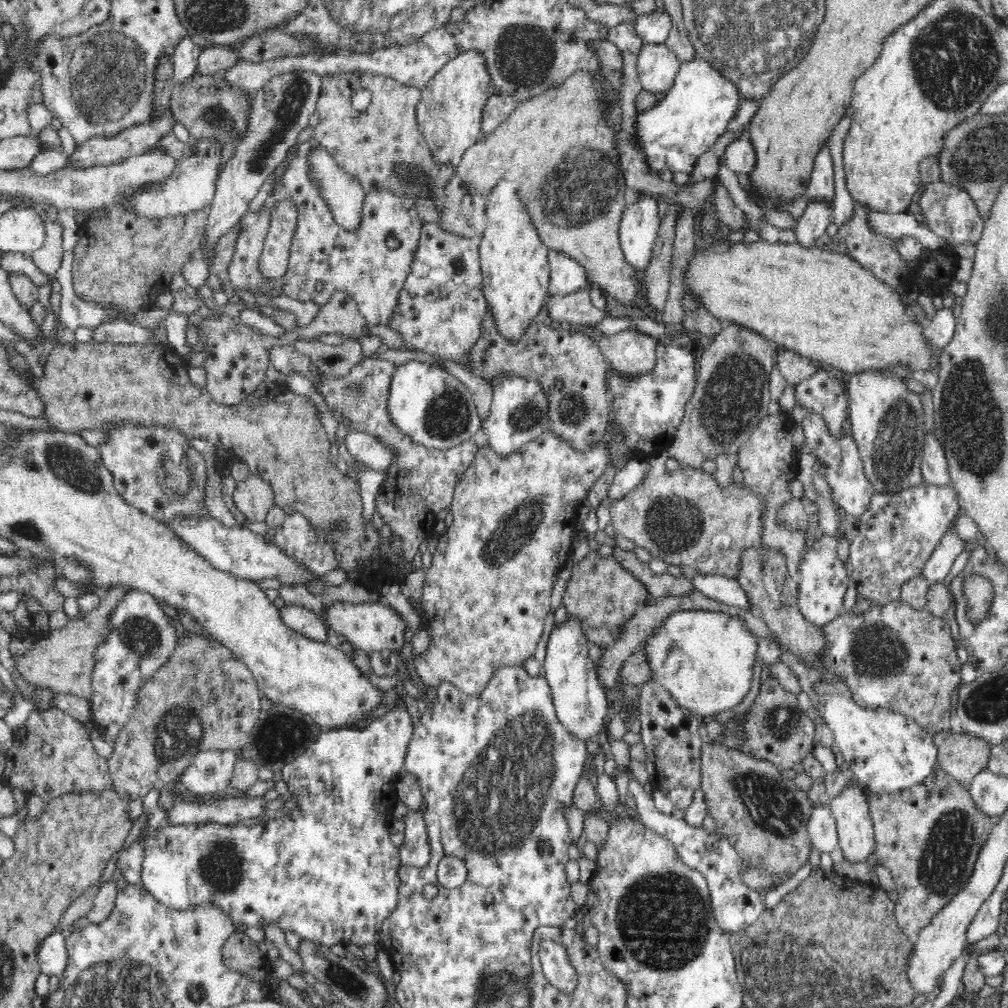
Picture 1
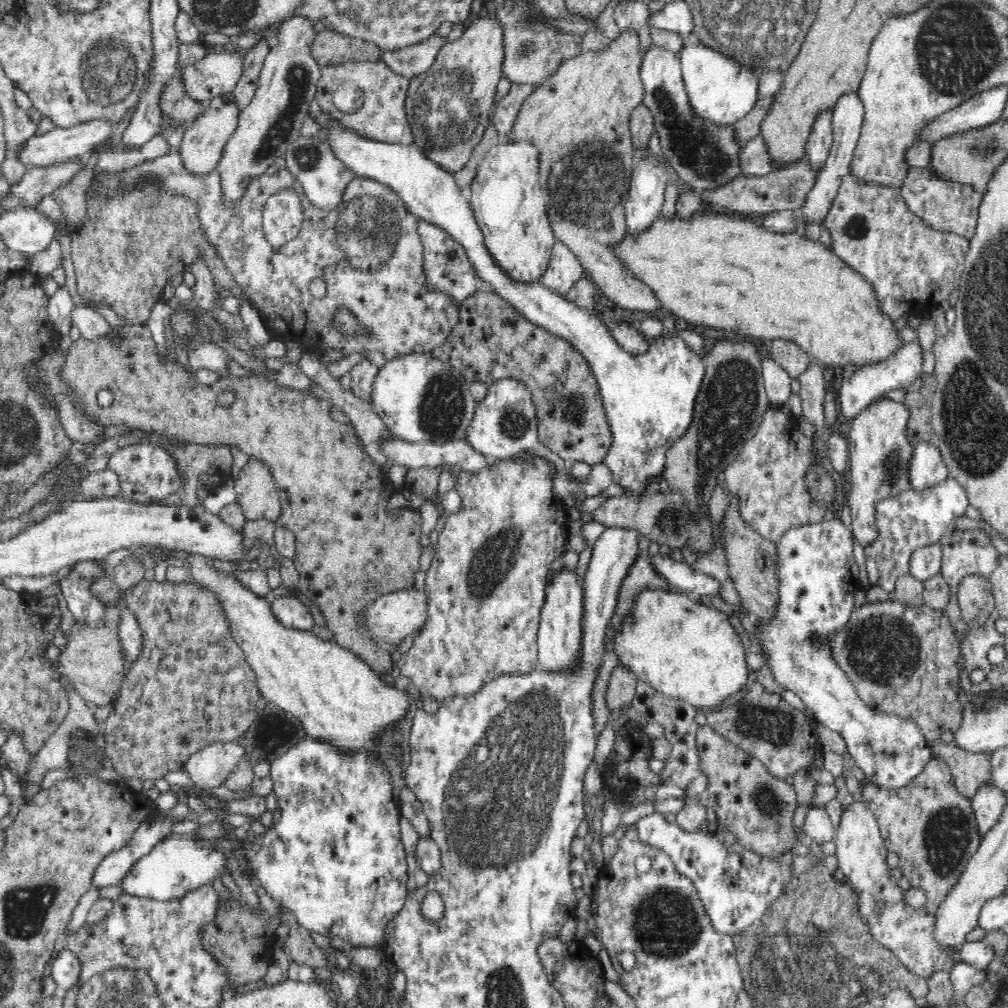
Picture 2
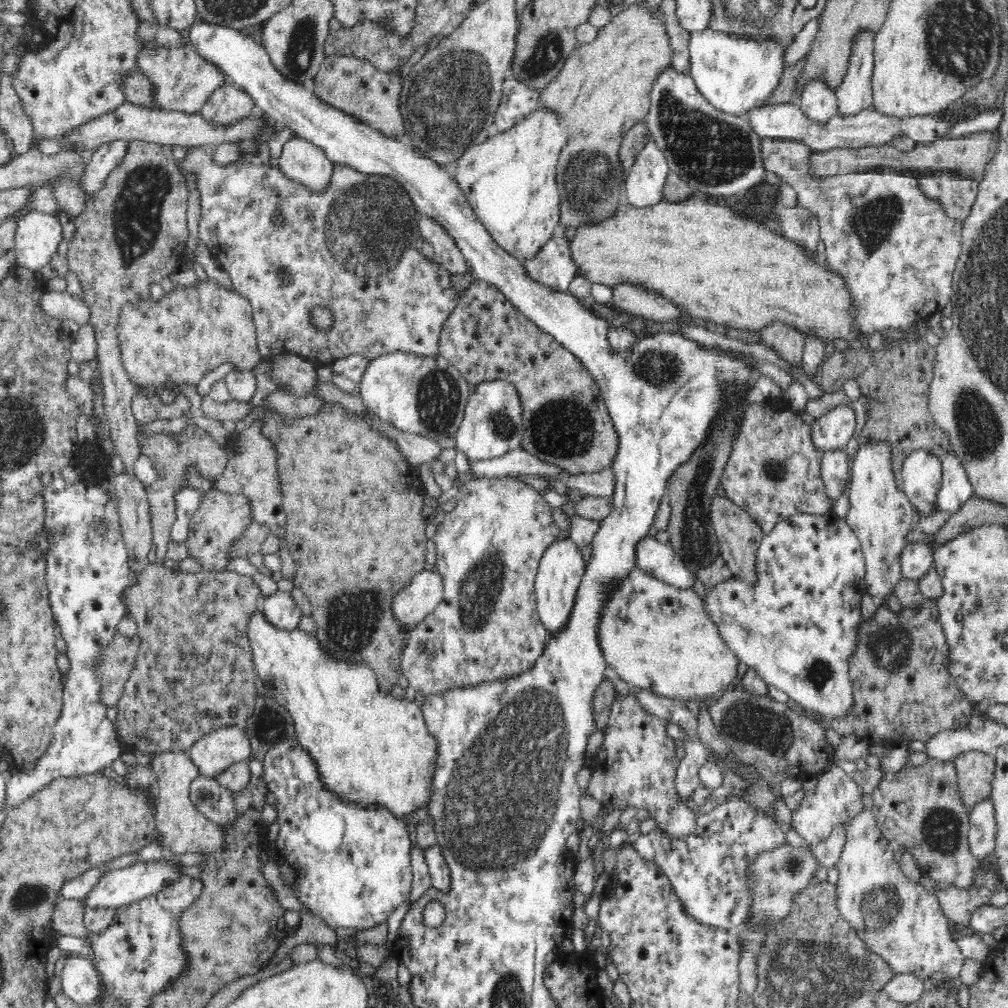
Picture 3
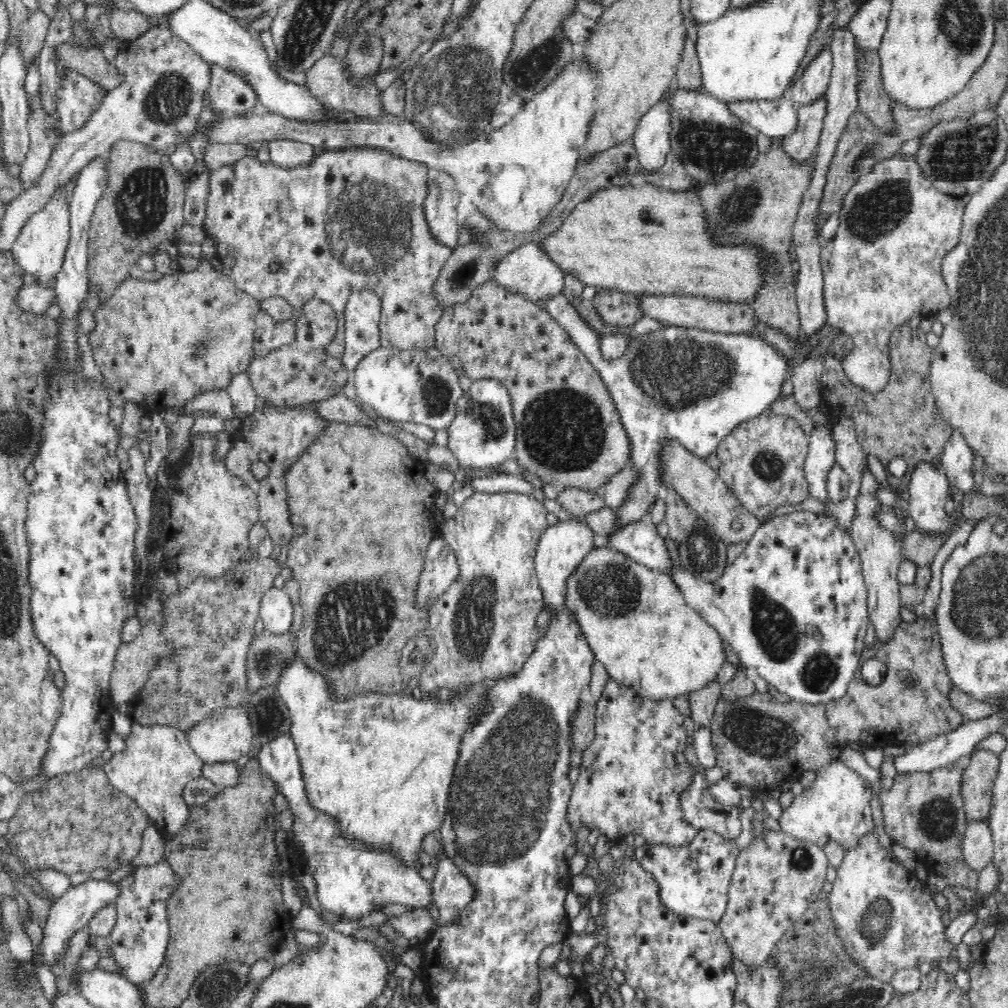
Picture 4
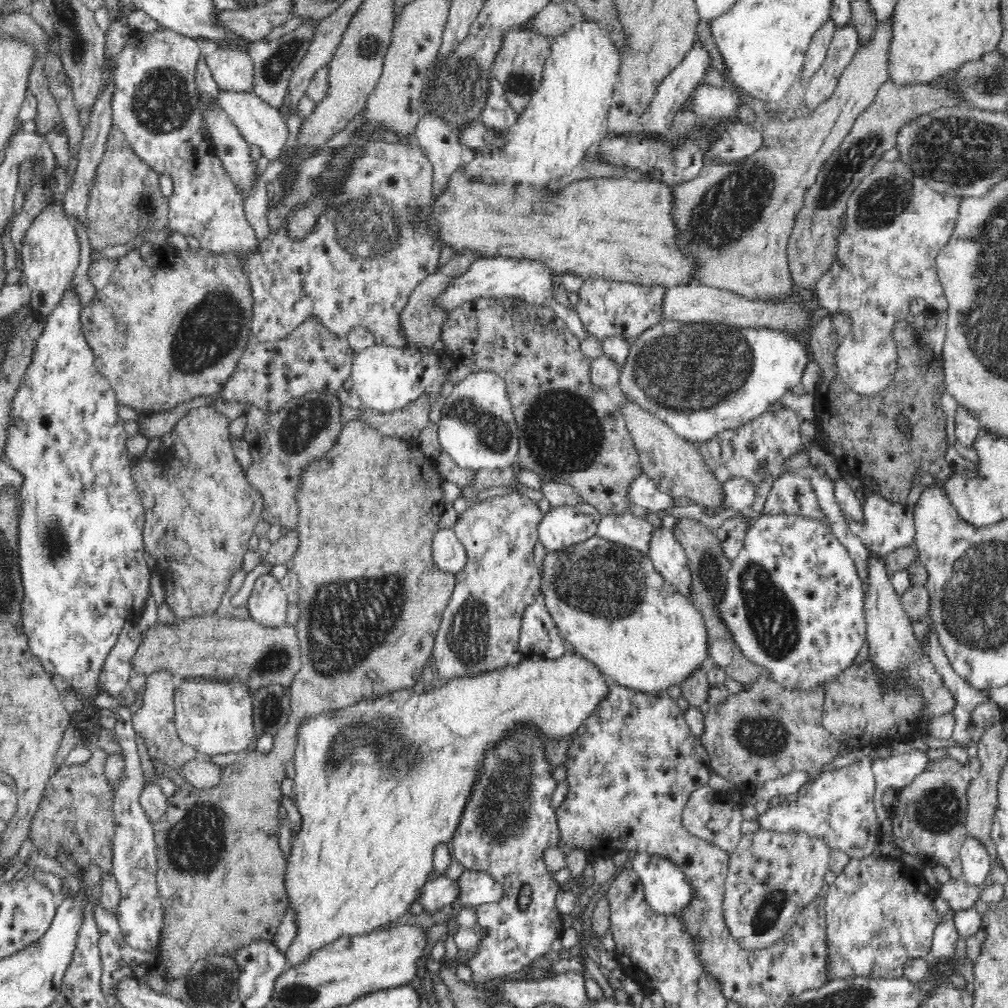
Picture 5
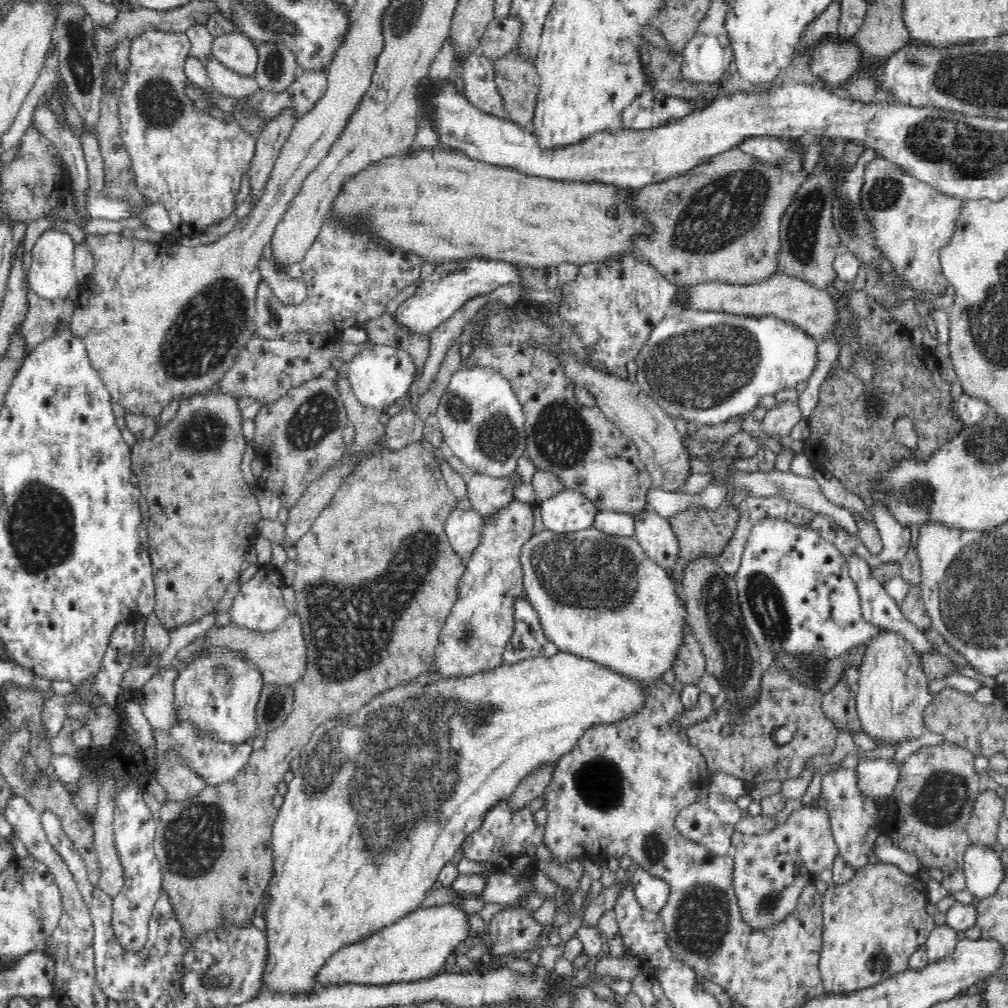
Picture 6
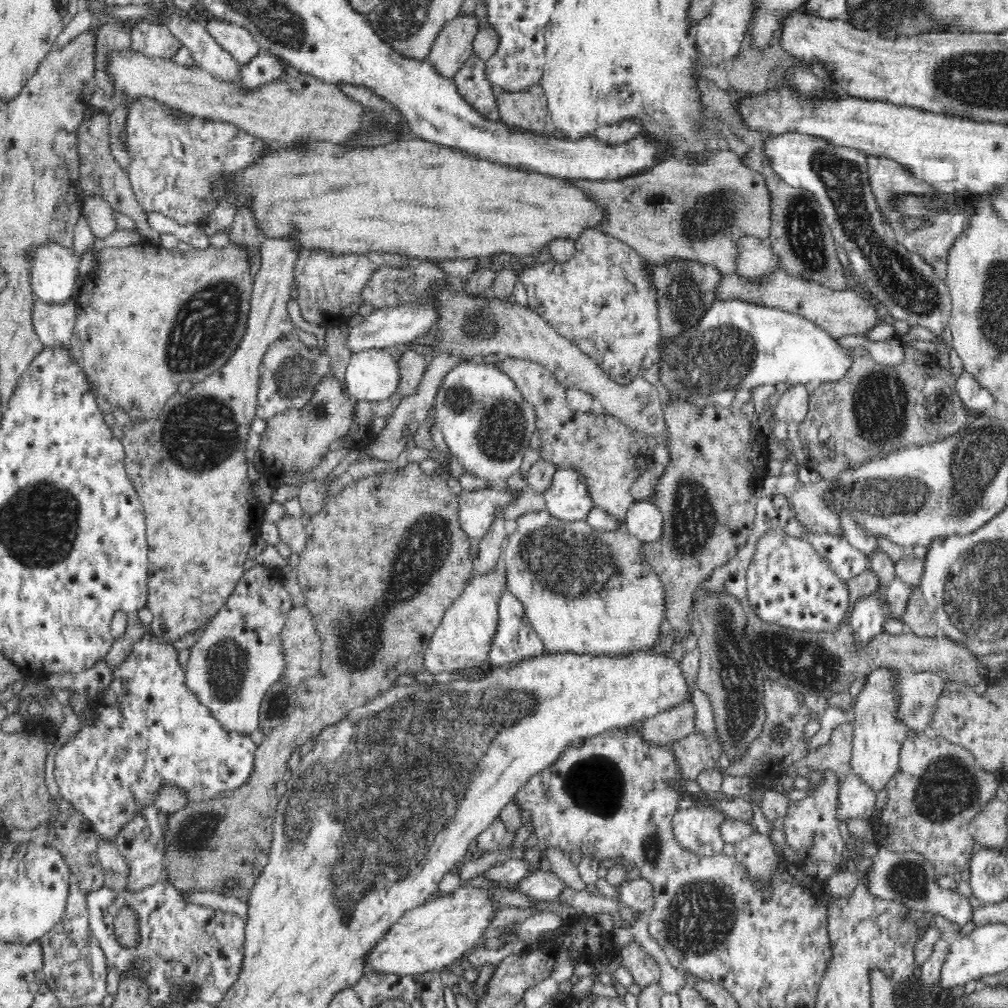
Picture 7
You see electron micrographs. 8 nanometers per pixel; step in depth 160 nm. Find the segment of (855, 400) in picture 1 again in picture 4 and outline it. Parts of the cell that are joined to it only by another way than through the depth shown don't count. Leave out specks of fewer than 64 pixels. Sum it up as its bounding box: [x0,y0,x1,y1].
[852,468,902,645]

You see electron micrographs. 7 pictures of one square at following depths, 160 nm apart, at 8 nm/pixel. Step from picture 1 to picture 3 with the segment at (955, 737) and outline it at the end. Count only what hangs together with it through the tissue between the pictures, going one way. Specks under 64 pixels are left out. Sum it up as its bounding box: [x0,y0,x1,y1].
[954,751,995,811]

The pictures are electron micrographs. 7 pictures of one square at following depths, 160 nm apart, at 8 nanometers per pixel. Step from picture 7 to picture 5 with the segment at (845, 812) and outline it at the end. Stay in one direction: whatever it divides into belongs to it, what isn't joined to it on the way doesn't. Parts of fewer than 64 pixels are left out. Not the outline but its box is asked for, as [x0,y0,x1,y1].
[871,750,930,804]

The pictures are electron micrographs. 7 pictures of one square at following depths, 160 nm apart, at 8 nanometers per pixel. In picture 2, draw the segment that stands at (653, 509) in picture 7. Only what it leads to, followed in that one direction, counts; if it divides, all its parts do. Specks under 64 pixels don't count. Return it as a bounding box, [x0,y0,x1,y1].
[760,516,933,790]

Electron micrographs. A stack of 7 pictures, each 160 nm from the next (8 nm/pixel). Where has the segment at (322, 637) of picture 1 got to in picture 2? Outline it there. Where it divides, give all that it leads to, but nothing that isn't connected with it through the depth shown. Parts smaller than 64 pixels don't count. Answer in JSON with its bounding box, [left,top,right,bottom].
[271,595,316,631]

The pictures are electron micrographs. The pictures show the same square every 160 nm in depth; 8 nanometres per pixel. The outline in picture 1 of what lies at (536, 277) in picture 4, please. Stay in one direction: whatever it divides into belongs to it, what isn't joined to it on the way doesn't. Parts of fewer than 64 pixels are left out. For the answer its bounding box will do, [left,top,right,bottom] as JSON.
[547,250,591,296]

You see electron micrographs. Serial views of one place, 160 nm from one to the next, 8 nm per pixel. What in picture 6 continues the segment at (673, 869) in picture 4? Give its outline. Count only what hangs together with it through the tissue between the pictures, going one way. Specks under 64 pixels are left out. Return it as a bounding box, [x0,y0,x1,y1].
[630,867,668,912]

